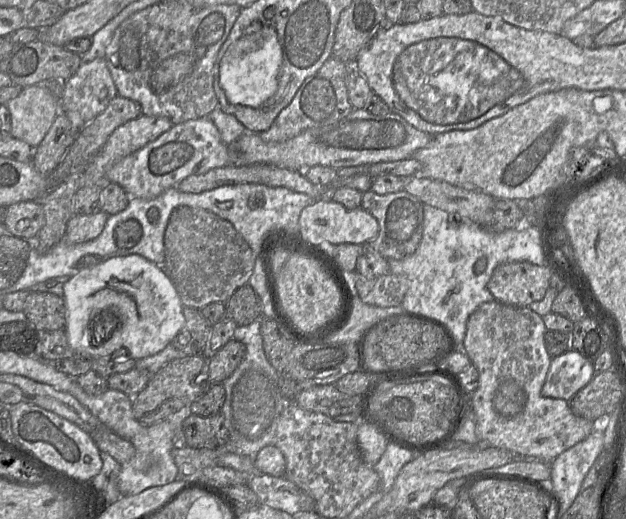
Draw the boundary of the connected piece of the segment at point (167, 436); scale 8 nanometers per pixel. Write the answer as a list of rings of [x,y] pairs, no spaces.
[[[72,379],[68,392],[85,406],[101,424],[130,441],[135,447],[135,456],[128,462],[120,463],[118,489],[121,496],[135,495],[147,488],[166,485],[177,479],[177,466],[172,458],[172,449],[177,445],[177,436],[168,420],[162,420],[152,425],[142,425],[133,415],[133,397],[119,390],[108,388],[100,395],[90,395],[80,387],[76,379]]]

